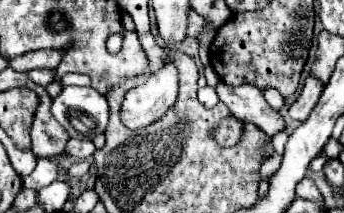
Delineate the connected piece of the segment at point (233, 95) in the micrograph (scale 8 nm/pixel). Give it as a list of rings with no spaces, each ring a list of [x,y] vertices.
[[[219,81],[215,91],[237,119],[255,123],[269,137],[273,137],[277,131],[285,127],[285,121],[279,115],[279,111],[269,107],[269,103],[263,99],[261,91],[255,85],[245,83],[239,87],[233,87]]]

